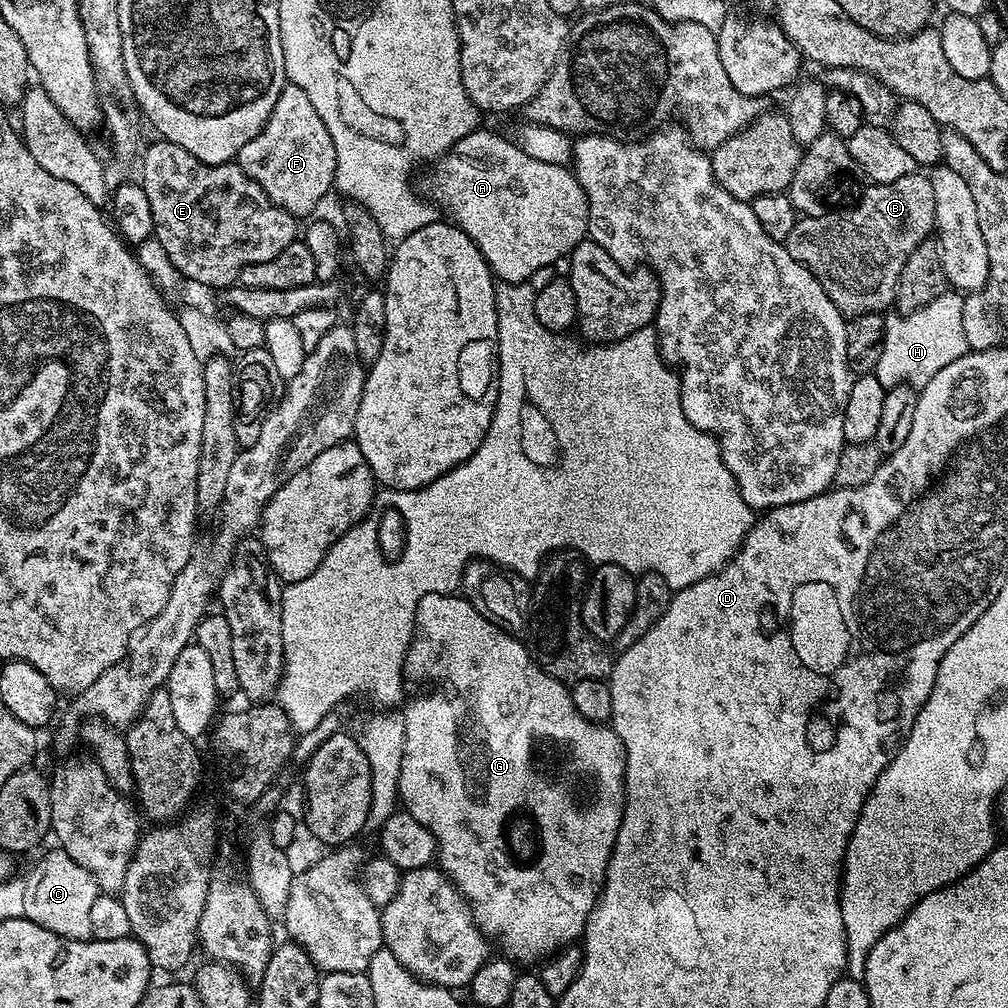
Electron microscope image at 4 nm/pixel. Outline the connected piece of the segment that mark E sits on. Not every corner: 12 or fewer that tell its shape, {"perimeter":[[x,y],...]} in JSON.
{"perimeter":[[156,138],[138,180],[185,281],[227,290],[297,240],[239,164]]}

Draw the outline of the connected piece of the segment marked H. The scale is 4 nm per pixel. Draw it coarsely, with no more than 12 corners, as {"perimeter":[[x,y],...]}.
{"perimeter":[[964,296],[896,314],[896,381],[919,390],[964,344]]}

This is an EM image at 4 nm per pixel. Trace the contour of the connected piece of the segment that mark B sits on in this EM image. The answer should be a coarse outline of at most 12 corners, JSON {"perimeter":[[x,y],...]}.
{"perimeter":[[932,181],[800,216],[788,252],[845,317],[895,305],[936,223]]}

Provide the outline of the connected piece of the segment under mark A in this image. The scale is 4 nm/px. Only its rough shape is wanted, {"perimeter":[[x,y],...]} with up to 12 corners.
{"perimeter":[[466,134],[428,192],[493,277],[527,283],[587,237],[567,165]]}

